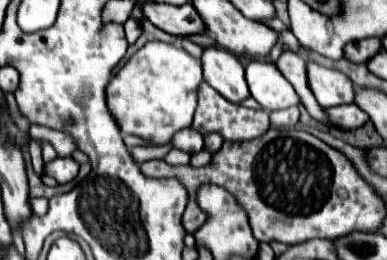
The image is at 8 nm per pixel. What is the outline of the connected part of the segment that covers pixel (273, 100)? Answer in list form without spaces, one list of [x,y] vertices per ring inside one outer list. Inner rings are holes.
[[[249,62],[245,68],[245,78],[249,84],[251,96],[267,112],[299,104],[299,96],[295,94],[293,86],[279,72],[279,68],[275,64]]]

